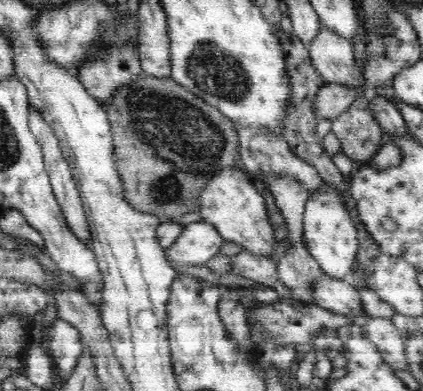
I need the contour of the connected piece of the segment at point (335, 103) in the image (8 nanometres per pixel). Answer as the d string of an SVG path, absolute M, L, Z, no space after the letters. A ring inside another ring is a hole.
M327 82L321 86L315 96L316 117L318 119L333 120L348 110L359 96L357 90L341 86L337 83Z

